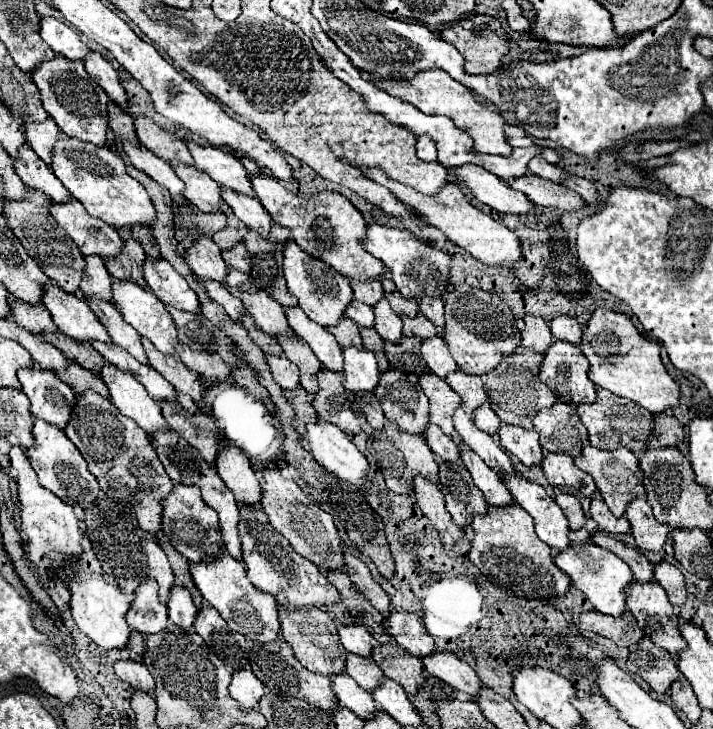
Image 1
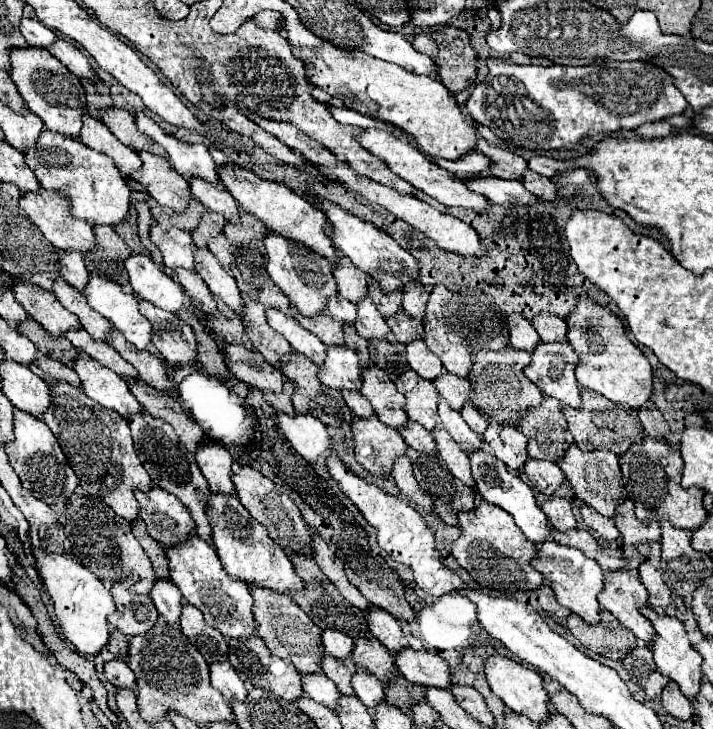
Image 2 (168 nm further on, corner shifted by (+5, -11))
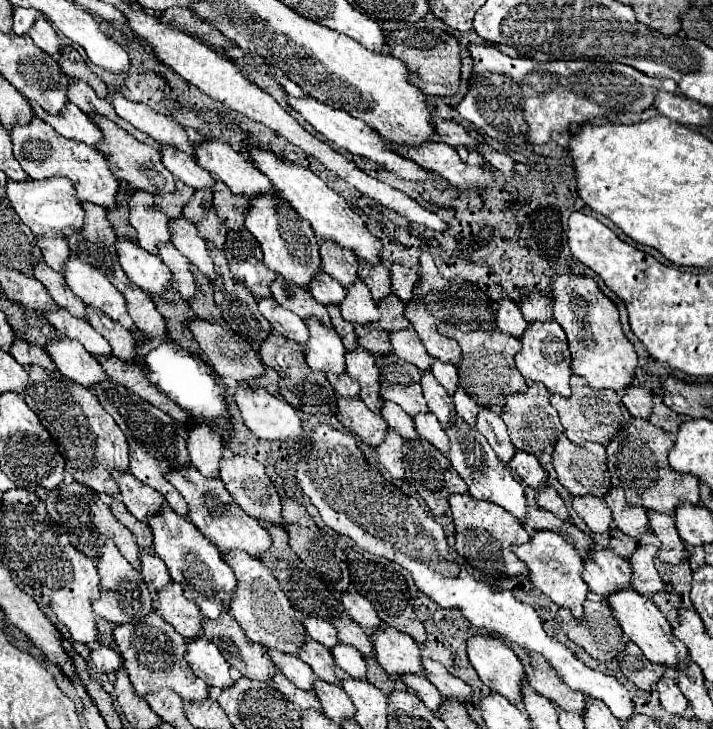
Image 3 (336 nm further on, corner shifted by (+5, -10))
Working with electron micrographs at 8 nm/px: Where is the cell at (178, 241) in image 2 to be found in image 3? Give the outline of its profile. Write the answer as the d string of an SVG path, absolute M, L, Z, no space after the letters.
M136 190L128 202L130 224L138 234L138 244L150 254L158 254L158 244L170 242L168 218L154 206L154 196Z

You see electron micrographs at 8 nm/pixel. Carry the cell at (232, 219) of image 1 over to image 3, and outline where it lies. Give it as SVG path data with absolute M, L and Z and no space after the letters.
M198 190L194 198L186 204L184 218L190 220L192 224L200 224L204 214L212 208L212 192L210 190Z

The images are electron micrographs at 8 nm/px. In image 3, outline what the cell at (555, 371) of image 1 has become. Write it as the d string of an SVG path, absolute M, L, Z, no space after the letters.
M556 320L550 322L534 322L528 326L526 334L522 336L522 350L516 354L516 366L526 380L542 382L552 394L560 394L570 398L570 376L572 376L572 356L568 350L566 332L560 328Z

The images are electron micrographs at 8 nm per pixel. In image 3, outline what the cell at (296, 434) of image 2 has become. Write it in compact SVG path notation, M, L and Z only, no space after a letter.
M238 388L234 394L246 426L266 440L284 440L284 442L302 442L306 438L304 422L298 416L298 410L288 402L274 398L264 388Z

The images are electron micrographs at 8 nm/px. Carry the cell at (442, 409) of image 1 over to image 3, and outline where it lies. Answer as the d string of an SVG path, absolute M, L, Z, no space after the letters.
M392 354L376 356L376 364L380 368L382 378L382 398L398 404L408 416L416 416L420 412L428 412L428 404L422 392L422 372L408 362Z

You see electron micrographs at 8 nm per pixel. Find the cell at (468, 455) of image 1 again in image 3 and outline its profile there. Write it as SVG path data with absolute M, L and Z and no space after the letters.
M418 414L414 418L414 424L416 424L416 432L426 438L430 444L434 444L442 454L446 454L450 450L450 438L448 434L444 432L442 424L434 418L434 414Z

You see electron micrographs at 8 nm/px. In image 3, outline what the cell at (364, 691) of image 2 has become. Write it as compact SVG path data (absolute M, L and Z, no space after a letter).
M338 644L338 646L334 646L332 656L334 656L336 664L350 678L354 678L354 680L366 680L366 662L358 654L358 650L354 650L352 646L346 646L346 644Z

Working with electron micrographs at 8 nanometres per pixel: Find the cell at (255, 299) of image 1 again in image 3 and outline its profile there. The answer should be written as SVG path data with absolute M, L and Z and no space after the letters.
M176 218L170 220L170 234L172 234L172 244L210 280L216 278L214 272L214 262L208 254L206 242L198 236L198 230L192 222L186 222L186 218Z

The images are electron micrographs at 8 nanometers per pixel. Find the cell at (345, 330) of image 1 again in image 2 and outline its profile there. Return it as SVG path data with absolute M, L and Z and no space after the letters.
M292 305L290 315L292 315L296 321L300 321L300 325L302 325L304 329L312 331L314 335L318 335L324 345L344 345L342 323L334 321L328 313L316 315L314 319L306 319L304 315L298 315L298 311L294 311L294 305Z

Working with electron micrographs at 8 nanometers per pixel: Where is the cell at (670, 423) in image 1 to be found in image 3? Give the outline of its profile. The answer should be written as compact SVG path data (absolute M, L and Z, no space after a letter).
M632 384L632 386L628 386L624 390L622 402L624 402L624 406L630 410L630 414L634 418L650 420L650 416L652 416L652 392L644 390L638 384Z

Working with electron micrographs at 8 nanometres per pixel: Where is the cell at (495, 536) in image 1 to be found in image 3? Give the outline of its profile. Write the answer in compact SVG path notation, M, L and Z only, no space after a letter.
M454 494L450 500L450 512L456 524L456 552L466 558L466 562L488 578L510 578L528 574L528 566L522 564L512 552L514 544L526 544L530 536L526 534L524 526L504 508L496 506L494 502L482 502L472 498L470 494L458 496Z

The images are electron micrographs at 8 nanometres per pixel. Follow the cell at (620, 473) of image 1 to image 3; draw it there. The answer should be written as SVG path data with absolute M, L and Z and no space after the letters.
M562 434L562 438L558 438L558 444L556 444L556 448L554 448L552 464L554 464L554 470L556 470L556 474L558 474L560 484L562 484L572 496L592 494L592 496L604 498L604 496L610 492L610 488L612 488L610 472L608 472L608 466L606 466L606 448L600 446L600 444L586 442L584 446L576 446L576 444L572 444L572 442L566 438L566 434Z

